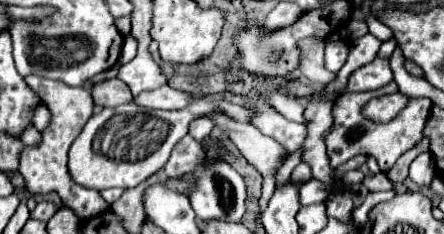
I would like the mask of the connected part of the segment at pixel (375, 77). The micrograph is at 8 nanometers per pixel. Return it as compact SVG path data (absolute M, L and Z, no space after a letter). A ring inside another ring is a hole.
M375 58L371 64L355 70L355 72L349 76L347 90L349 90L349 92L377 90L377 88L385 86L385 84L391 82L391 80L393 80L393 74L391 74L389 62Z

